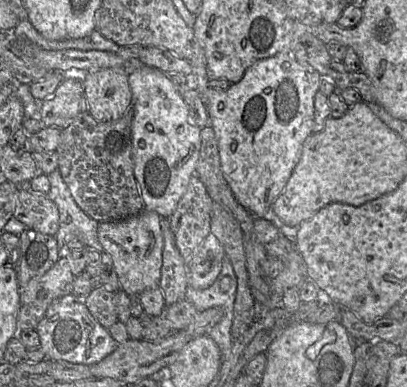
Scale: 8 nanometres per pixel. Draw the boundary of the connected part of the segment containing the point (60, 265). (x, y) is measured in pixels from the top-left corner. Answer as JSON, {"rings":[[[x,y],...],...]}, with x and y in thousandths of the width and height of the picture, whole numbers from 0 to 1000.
{"rings":[[[157,661],[111,708],[79,718],[61,742],[49,744],[39,871],[57,853],[88,853],[125,783],[177,760],[182,724],[167,669]]]}

